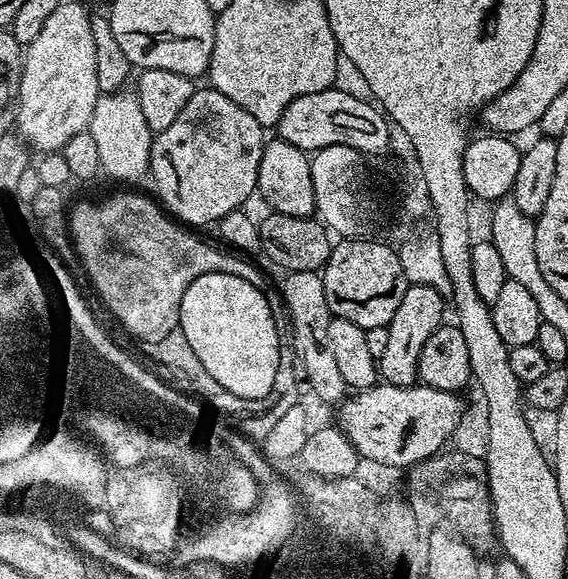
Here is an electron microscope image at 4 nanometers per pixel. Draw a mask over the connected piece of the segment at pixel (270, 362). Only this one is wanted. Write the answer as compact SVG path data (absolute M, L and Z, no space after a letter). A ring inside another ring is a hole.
M208 273L202 281L194 285L194 290L186 296L184 307L186 320L186 338L194 344L196 356L210 369L210 373L223 381L224 390L231 398L240 397L246 400L261 402L273 390L276 379L280 351L277 349L276 314L268 307L268 299L252 283L240 279L231 273Z

